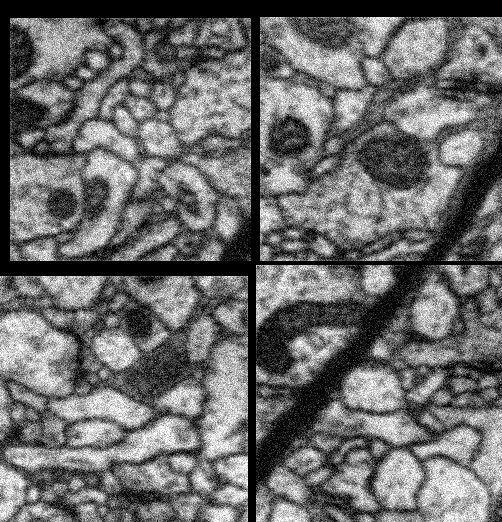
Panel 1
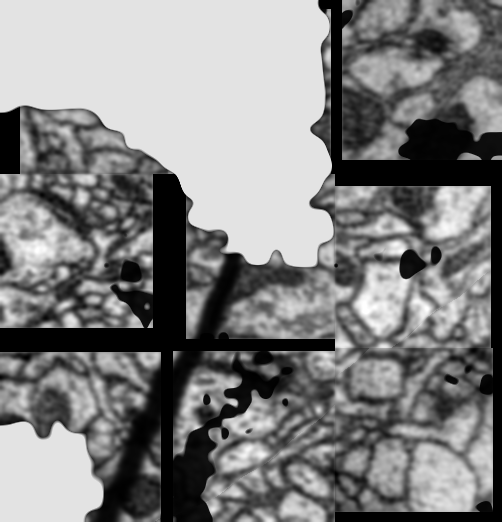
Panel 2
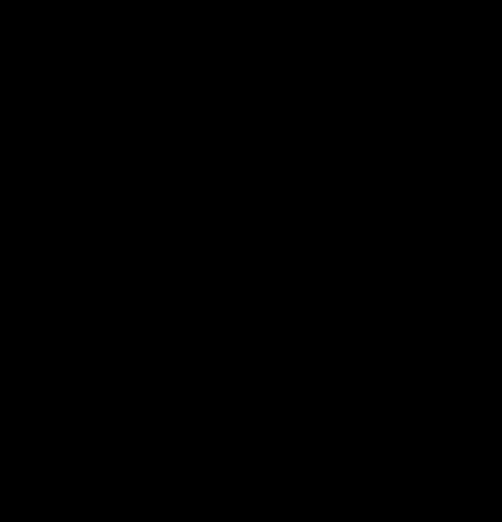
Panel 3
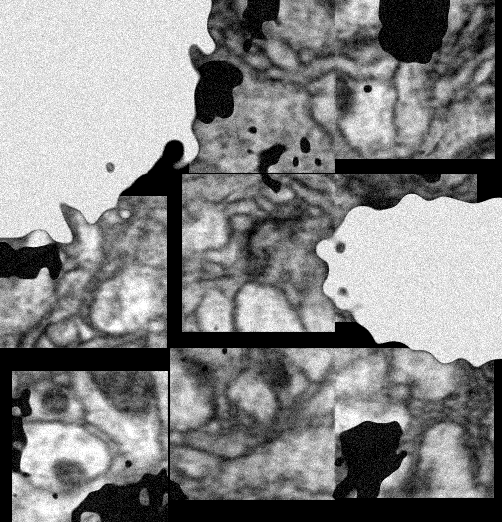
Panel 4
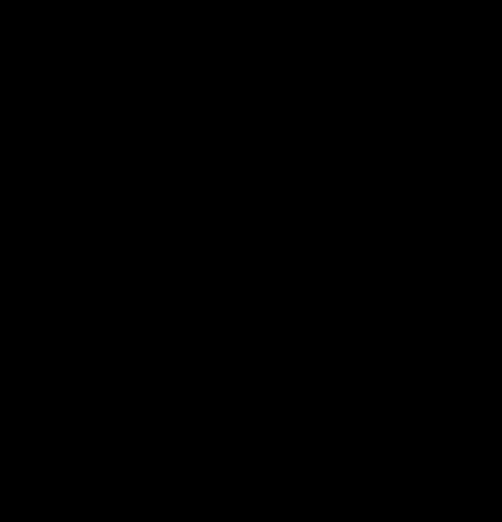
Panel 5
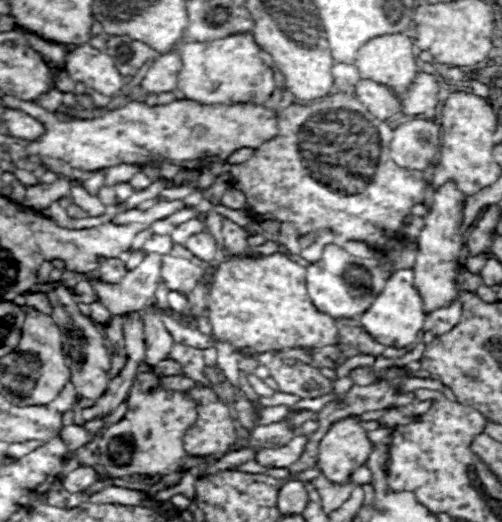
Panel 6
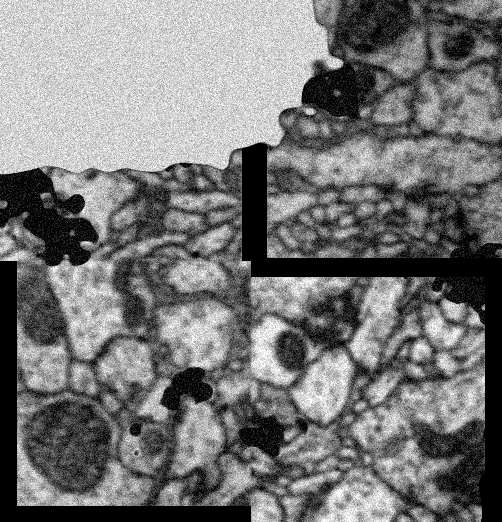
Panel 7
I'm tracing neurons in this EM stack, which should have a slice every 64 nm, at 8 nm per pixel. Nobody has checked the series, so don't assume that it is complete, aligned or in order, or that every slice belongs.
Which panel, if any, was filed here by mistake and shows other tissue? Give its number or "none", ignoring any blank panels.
none

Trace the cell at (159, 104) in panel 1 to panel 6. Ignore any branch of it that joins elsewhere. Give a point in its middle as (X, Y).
(99, 312)

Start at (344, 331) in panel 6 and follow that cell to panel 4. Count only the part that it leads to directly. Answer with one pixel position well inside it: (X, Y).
(341, 152)

